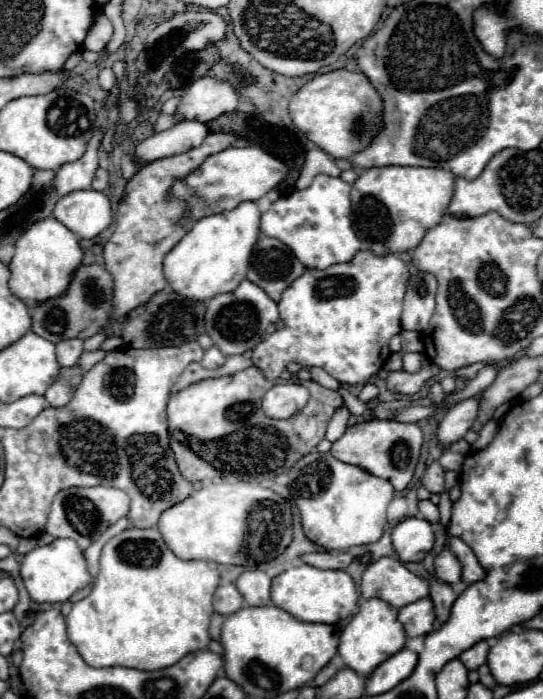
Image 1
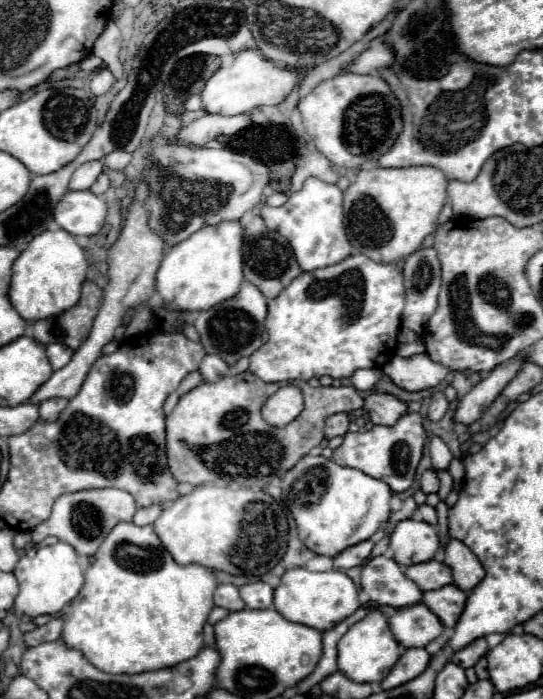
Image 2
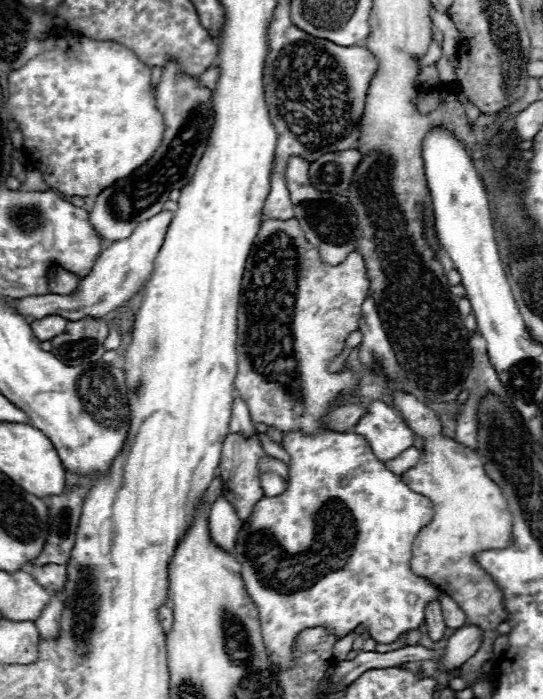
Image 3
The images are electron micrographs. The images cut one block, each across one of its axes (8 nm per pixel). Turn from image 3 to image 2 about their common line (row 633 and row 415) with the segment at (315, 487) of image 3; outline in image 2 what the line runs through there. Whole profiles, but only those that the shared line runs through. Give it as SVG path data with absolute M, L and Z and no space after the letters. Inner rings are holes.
M284 386L262 406L262 418L274 426L284 428L302 412L302 392L296 386ZM372 392L364 400L362 412L366 412L376 426L394 426L408 412L408 404L394 394ZM346 412L330 416L330 420L324 422L324 436L326 436L326 440L330 440L334 436L344 436L348 432L348 426L350 426L350 416Z

